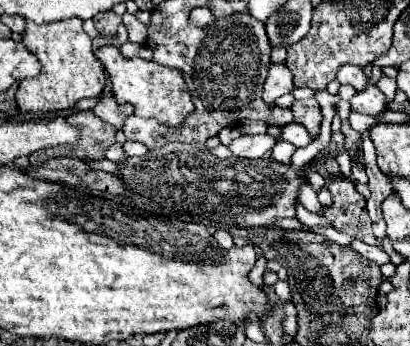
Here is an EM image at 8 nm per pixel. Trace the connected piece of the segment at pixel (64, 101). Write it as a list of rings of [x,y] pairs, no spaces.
[[[66,18],[50,24],[26,22],[22,42],[38,56],[42,68],[34,78],[24,78],[16,90],[20,112],[58,112],[72,108],[80,98],[94,98],[104,90],[104,66],[94,56],[92,40],[82,30],[80,18]]]

